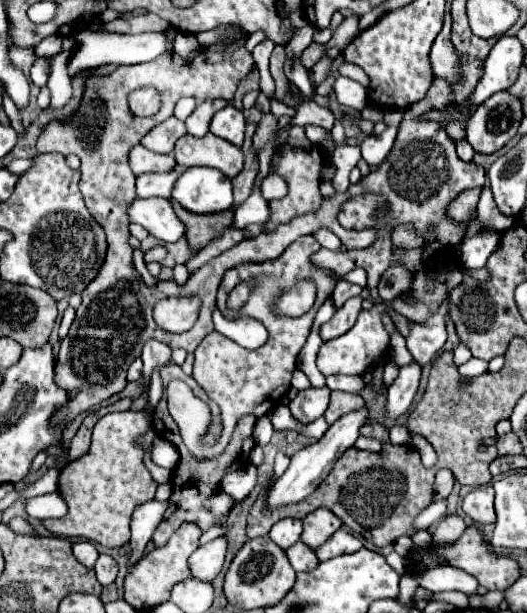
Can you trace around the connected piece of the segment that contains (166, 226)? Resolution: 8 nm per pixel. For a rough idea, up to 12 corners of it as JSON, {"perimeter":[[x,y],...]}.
{"perimeter":[[135,198],[131,222],[167,244],[185,226],[167,198]]}

